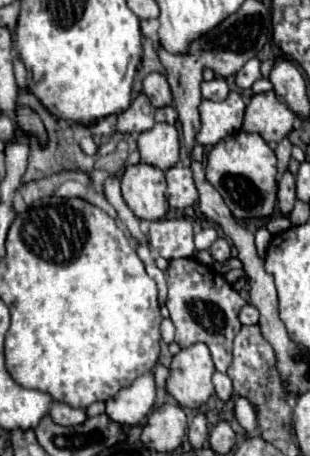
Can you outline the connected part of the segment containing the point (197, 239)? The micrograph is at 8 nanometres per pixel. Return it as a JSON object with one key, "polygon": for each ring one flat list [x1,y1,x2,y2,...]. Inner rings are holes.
{"polygon":[[204,228,200,230,196,236,194,236,194,244,196,244,196,250,208,250,218,238,218,232,214,228]]}

